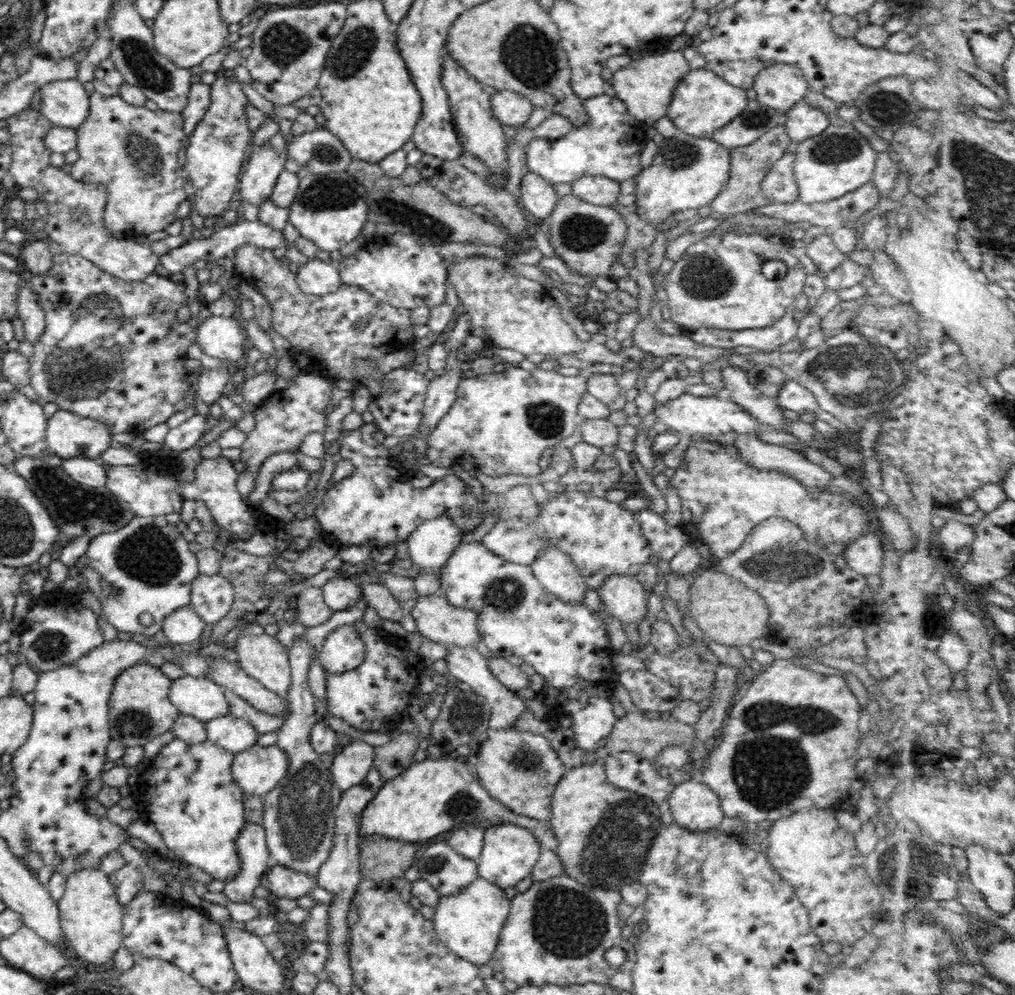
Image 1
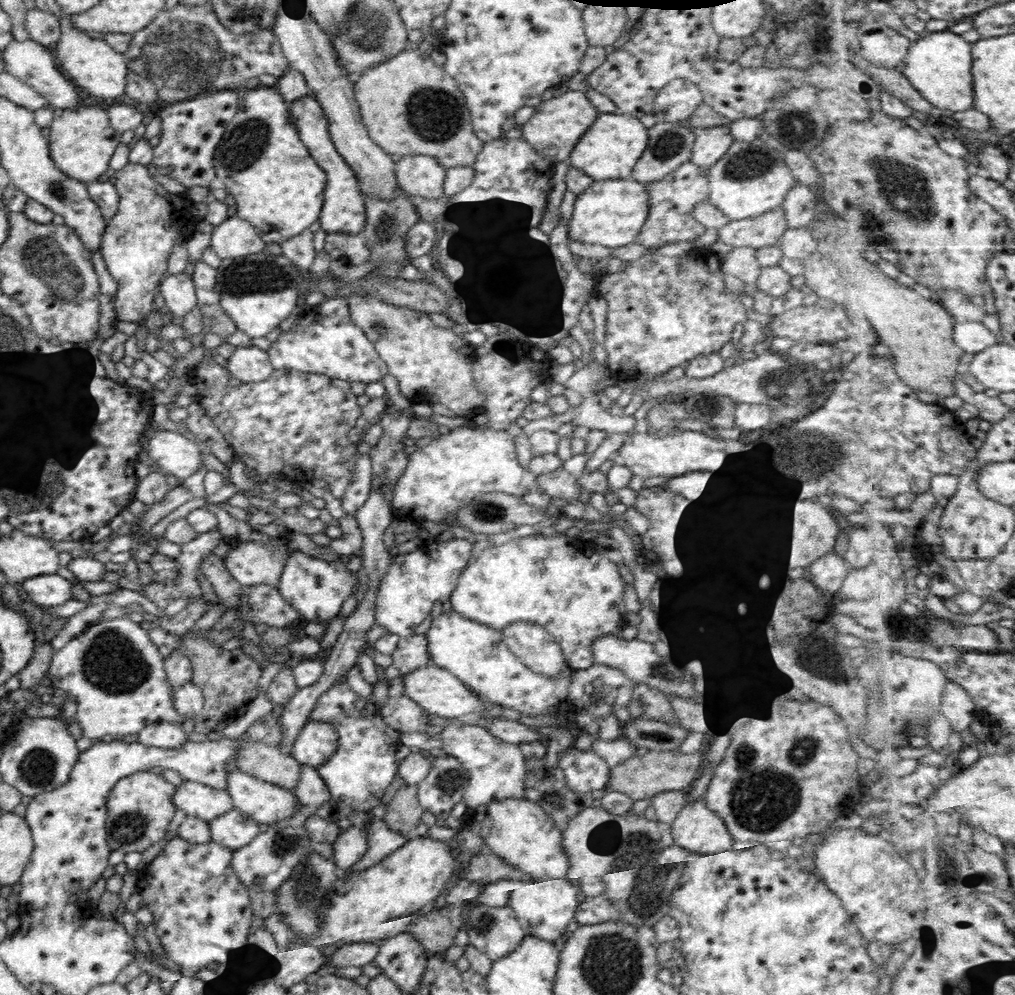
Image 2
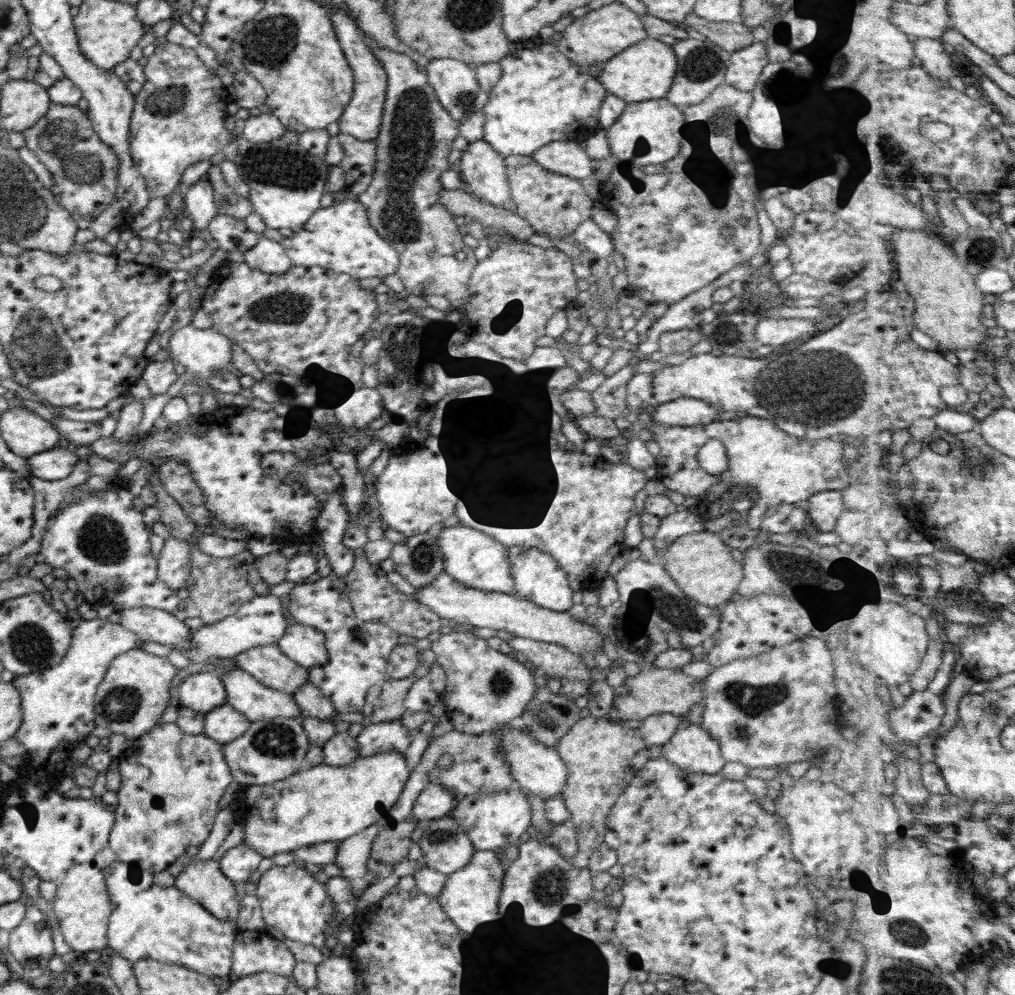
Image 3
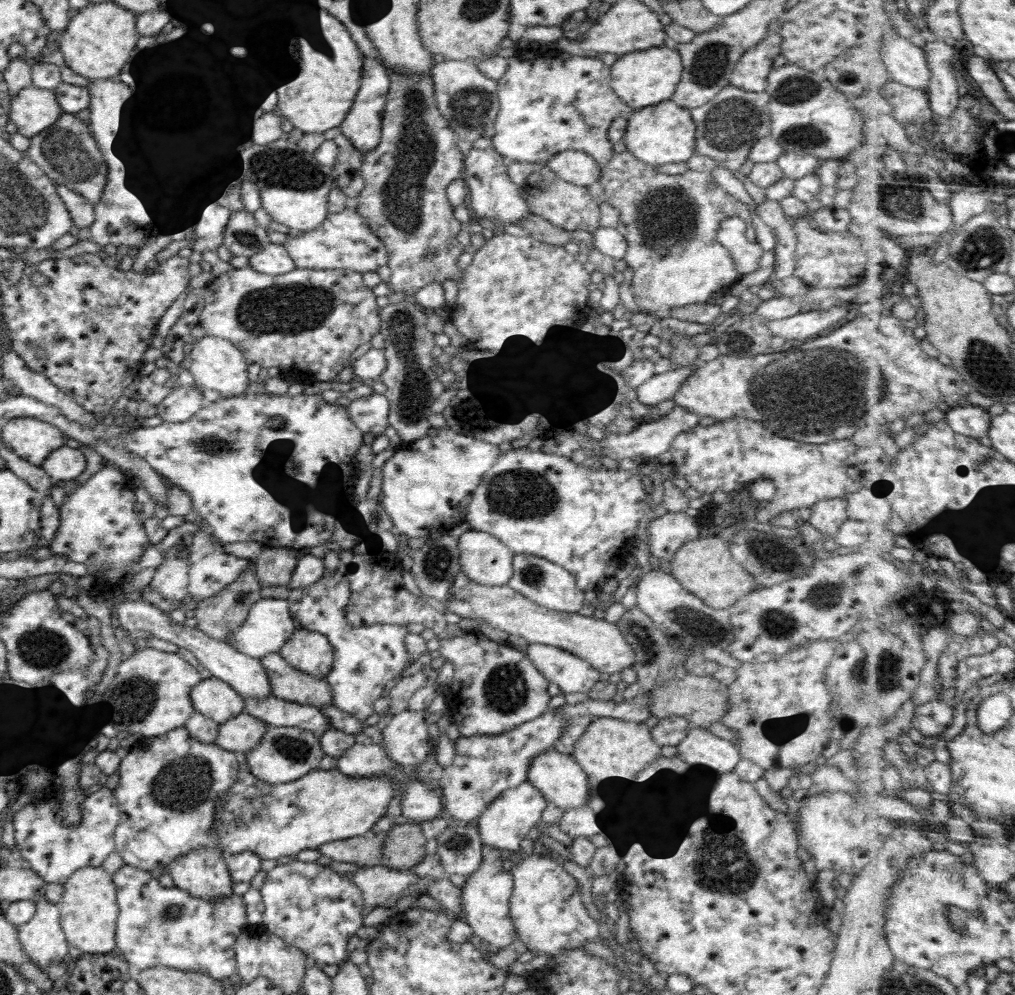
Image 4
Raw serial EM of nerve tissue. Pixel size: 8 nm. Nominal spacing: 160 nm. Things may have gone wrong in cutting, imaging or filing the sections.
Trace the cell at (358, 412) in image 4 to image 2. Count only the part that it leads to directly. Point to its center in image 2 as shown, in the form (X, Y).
(357, 494)

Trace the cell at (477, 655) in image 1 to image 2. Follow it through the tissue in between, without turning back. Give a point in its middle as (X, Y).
(497, 769)

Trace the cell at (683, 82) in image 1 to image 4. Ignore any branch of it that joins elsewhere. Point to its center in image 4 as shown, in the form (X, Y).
(648, 77)

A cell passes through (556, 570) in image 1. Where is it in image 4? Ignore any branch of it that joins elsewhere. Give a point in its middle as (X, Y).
(540, 581)

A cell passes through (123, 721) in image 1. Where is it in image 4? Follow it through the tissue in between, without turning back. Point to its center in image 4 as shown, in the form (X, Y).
(152, 695)

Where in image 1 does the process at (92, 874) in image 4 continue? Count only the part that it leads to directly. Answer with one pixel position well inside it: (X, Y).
(92, 919)

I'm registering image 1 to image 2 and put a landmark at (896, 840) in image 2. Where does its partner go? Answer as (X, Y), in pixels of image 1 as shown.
(871, 840)

